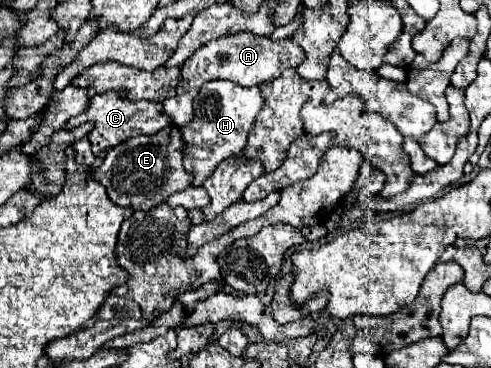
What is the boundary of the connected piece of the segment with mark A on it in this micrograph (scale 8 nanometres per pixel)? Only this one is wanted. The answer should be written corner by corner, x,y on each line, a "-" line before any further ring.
229,34
227,38
217,38
217,42
209,42
201,46
181,66
181,82
177,88
177,96
163,102
163,110
173,118
177,126
185,126
193,118
193,98
197,96
197,90
209,82
209,80
231,80
239,86
257,86
269,80
275,80
281,76
285,68
297,68
305,60
305,52
301,46
295,46
293,36
285,40
271,40
261,38
255,34

